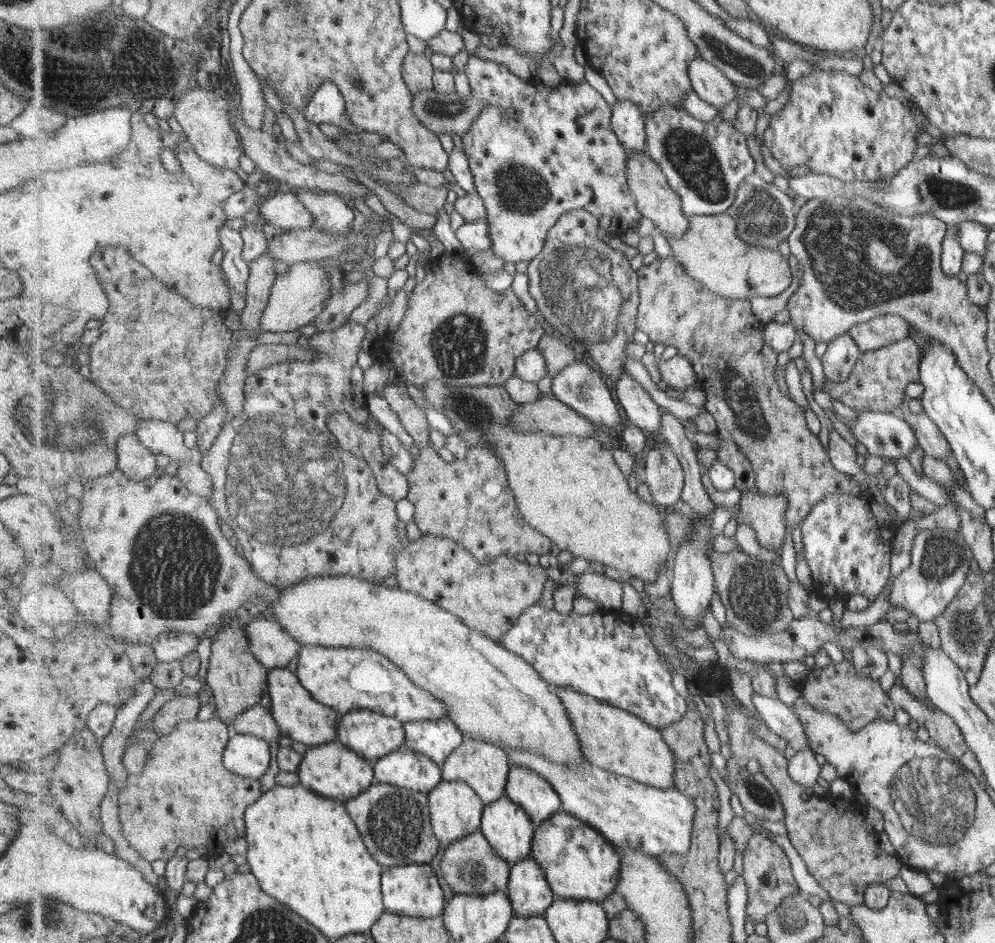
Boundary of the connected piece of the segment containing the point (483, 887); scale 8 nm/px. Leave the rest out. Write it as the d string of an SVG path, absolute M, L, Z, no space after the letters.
M481 831L451 844L444 850L441 861L443 877L455 894L484 897L489 893L508 890L512 865L492 848Z

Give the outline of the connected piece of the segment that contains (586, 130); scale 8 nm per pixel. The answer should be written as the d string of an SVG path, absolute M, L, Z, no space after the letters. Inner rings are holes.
M475 55L469 57L465 71L467 73L470 84L472 85L472 92L477 96L483 97L485 101L485 108L483 112L477 116L474 126L471 126L469 133L463 137L462 148L469 158L470 168L474 174L474 181L476 184L474 193L483 200L485 212L487 212L487 226L491 226L491 244L493 248L491 253L499 256L507 262L517 263L523 260L533 260L535 256L539 256L539 252L543 250L543 246L547 246L546 240L550 230L557 224L561 216L569 211L575 209L585 209L591 214L594 214L601 222L601 228L609 230L609 232L619 232L625 234L630 229L639 226L643 213L639 211L637 206L636 196L631 191L629 186L629 177L627 172L627 160L629 160L628 149L622 144L620 137L617 136L615 130L612 128L613 120L613 106L599 95L599 90L595 90L591 84L584 81L579 83L568 83L563 81L558 87L549 87L544 85L535 86L527 79L523 79L516 74L513 74L505 64L500 64L499 61L478 58ZM509 110L517 110L519 112L519 121L509 123L505 122L505 112Z

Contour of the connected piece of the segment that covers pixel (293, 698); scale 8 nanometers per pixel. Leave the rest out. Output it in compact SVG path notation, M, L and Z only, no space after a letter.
M277 667L268 671L268 694L272 703L271 710L281 733L293 741L301 742L306 746L324 745L338 738L337 726L341 714L329 705L321 704L309 689L301 684L297 674L287 668Z

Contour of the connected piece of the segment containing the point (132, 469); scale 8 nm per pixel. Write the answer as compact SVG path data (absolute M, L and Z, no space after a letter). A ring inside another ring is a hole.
M134 433L118 439L116 453L118 470L133 480L150 479L160 472L155 464L155 454L141 440L137 440Z

